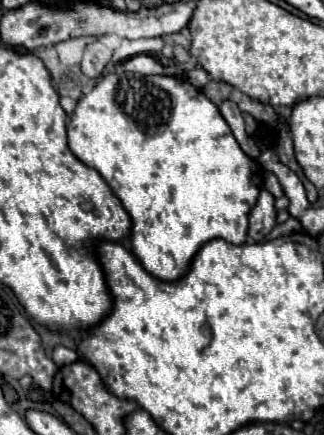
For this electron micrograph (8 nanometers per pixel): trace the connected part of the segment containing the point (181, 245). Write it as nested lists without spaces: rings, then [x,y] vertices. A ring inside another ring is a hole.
[[[110,73],[106,75],[102,81],[98,81],[94,85],[94,89],[86,95],[80,97],[74,113],[70,115],[70,123],[68,123],[68,147],[70,151],[88,167],[96,169],[104,181],[110,185],[110,189],[114,191],[114,195],[122,201],[124,209],[128,211],[128,215],[132,217],[132,231],[130,231],[130,243],[132,243],[132,253],[138,257],[138,261],[142,263],[142,267],[152,273],[154,277],[162,279],[162,281],[176,281],[178,277],[182,277],[182,273],[186,273],[192,257],[196,255],[196,251],[208,243],[210,239],[224,239],[228,243],[234,245],[242,245],[246,241],[246,233],[248,233],[248,213],[254,205],[254,201],[258,199],[260,187],[262,187],[262,169],[260,165],[250,159],[240,145],[236,143],[228,123],[224,121],[224,117],[220,115],[218,107],[196,87],[192,87],[188,81],[180,81],[178,77],[162,77],[162,75],[136,75],[136,73]]]

